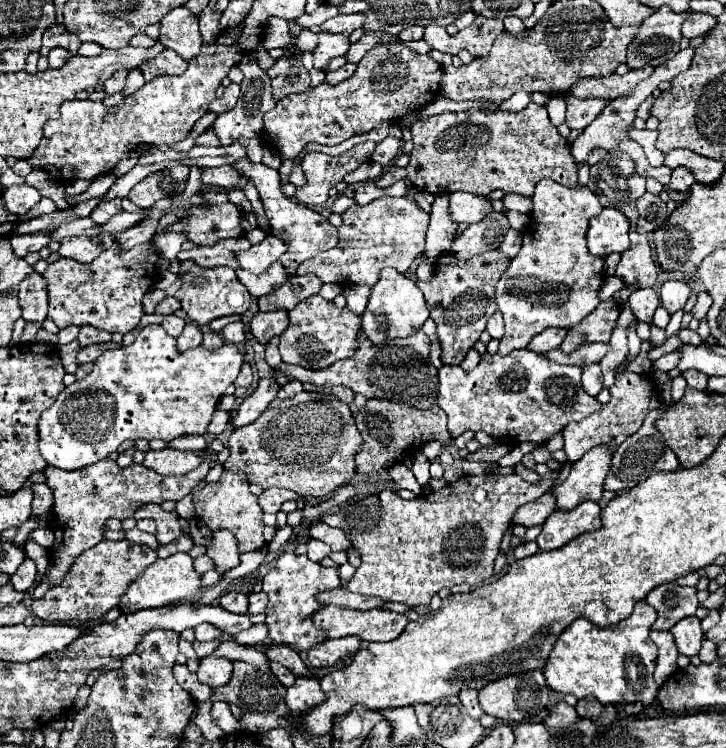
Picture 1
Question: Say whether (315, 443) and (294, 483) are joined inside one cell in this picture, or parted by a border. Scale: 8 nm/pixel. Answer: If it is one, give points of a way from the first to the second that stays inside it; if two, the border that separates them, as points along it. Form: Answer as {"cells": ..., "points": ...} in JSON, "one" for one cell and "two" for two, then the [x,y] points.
{"cells":"one","points":[[305,464]]}

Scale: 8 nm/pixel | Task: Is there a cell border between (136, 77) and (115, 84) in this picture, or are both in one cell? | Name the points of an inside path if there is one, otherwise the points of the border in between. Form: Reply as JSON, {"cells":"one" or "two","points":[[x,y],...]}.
{"cells":"two","points":[[120,94],[121,91],[124,89],[126,78],[128,77],[129,71]]}

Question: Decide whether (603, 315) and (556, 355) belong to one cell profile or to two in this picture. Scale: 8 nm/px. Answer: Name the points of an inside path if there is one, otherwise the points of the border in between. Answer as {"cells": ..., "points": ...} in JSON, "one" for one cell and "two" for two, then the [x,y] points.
{"cells":"two","points":[[560,348],[564,351],[564,354],[571,354],[574,350],[577,350],[577,347],[583,346],[585,343],[610,343]]}

